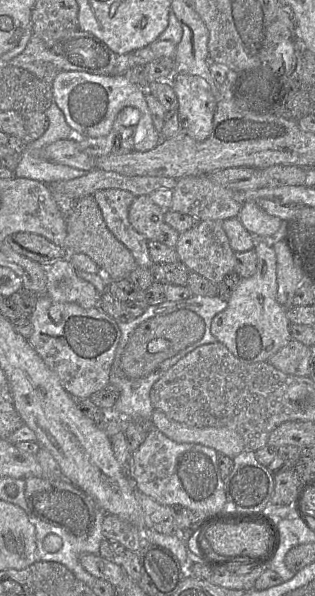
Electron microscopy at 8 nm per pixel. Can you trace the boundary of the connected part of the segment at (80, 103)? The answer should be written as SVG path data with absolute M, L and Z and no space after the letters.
M81 71L59 73L52 85L53 101L64 114L67 124L79 138L103 137L110 133L114 121L126 107L136 108L140 112L134 134L134 150L145 152L155 148L161 141L156 131L150 110L146 102L146 90L134 85L128 74L118 76L94 75Z

